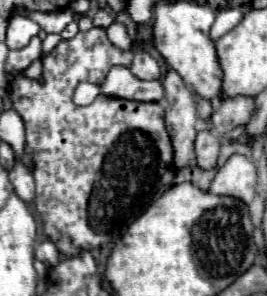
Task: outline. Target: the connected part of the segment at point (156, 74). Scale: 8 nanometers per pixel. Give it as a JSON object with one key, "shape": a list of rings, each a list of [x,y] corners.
{"shape":[[[136,51],[136,53],[134,53],[134,61],[132,61],[132,65],[130,65],[130,71],[132,71],[136,77],[144,79],[144,81],[160,79],[160,75],[162,75],[158,61],[156,61],[150,53],[146,53],[146,51]]]}

